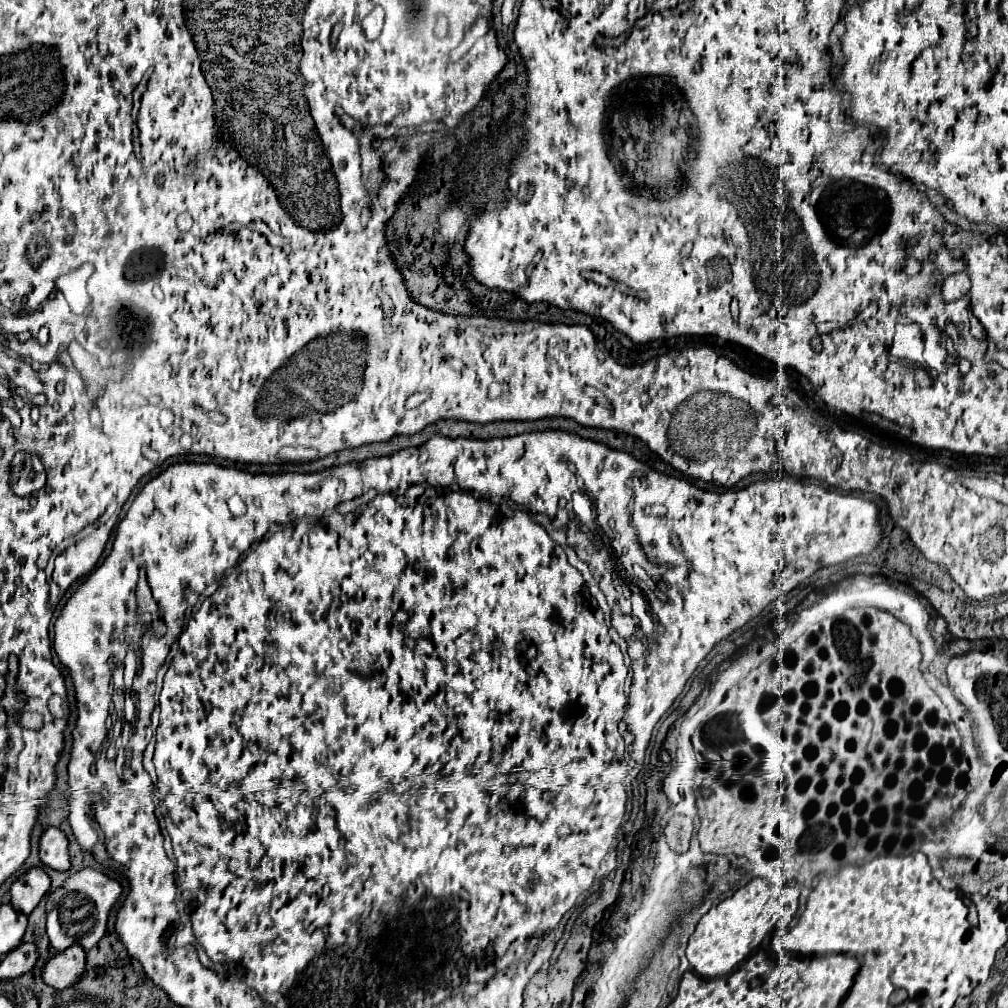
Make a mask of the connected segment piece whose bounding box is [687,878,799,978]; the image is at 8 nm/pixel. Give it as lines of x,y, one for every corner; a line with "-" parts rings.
765,878
751,880
747,886
739,888
733,896
713,906
699,920
687,944
687,958
691,962
691,968
697,974
707,976
707,978
717,978
717,976
725,976
733,972
739,966
739,962
743,962
747,954
755,946
759,946
763,938
775,928
781,908
785,904
791,904
793,912
797,910
797,898
799,898
797,888
769,884

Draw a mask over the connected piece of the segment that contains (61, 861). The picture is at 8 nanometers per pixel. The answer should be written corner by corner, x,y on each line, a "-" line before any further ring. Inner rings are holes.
45,828
39,840
39,856
45,866
51,866
55,870
69,870
69,842
65,834
59,828

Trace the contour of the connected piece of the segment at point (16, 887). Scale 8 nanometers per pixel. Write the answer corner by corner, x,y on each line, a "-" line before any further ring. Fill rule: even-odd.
29,868
21,878
17,878
11,884
11,902
13,906
19,906
21,912
31,914
31,910
39,904
43,894
49,890
49,876
43,868

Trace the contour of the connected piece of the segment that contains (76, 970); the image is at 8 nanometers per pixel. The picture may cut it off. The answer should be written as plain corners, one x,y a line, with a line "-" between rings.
73,944
65,948
63,952
55,952
45,966
43,966
43,980
45,984
63,990
71,984
75,984
85,970
85,950
81,950
79,944

